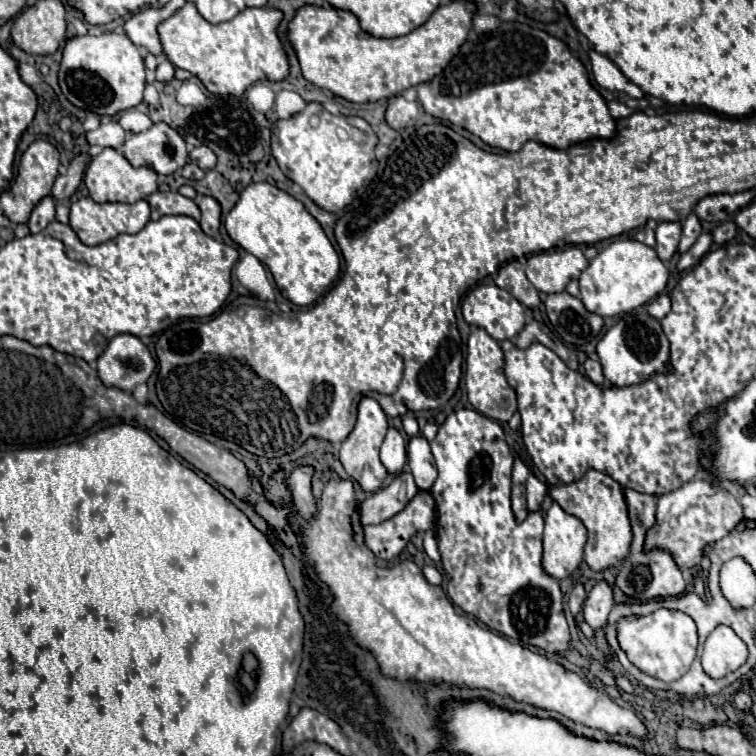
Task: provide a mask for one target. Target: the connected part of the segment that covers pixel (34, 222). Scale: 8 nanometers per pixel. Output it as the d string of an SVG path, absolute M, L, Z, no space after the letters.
M46 196L46 198L42 198L42 200L34 206L34 210L32 210L30 218L28 218L28 228L30 228L32 234L38 234L38 232L42 232L52 220L54 220L54 198L52 198L52 196Z

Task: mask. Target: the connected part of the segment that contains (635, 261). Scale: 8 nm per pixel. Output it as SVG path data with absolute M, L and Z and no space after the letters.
M616 240L606 246L580 276L580 300L600 316L618 316L654 300L668 282L668 268L656 256L656 250L638 240Z

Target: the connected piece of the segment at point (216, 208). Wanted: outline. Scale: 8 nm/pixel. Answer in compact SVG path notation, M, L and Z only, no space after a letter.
M202 196L198 200L198 208L202 210L200 226L208 236L216 236L220 230L220 204L212 196Z

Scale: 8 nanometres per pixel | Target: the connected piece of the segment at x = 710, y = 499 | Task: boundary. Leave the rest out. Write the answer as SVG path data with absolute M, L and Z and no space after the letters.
M690 480L678 490L660 496L656 510L656 524L646 532L644 548L662 548L674 556L680 570L688 570L694 578L700 574L700 562L706 546L712 546L726 534L730 534L738 522L742 522L742 508L732 492L722 486L712 486L708 480Z

